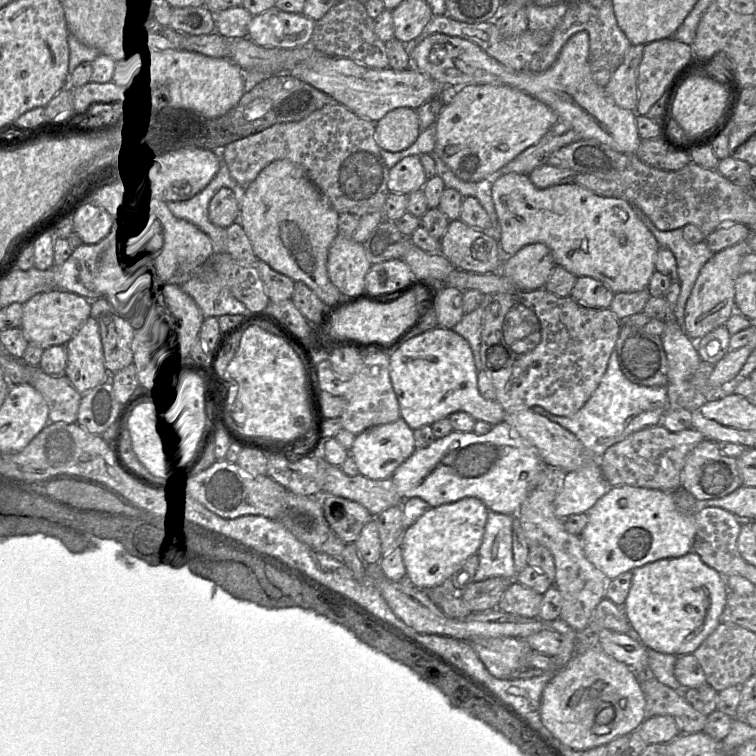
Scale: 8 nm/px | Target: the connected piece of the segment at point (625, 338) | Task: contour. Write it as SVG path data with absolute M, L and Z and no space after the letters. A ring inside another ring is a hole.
M622 322L615 350L620 369L631 382L667 387L668 361L660 336Z

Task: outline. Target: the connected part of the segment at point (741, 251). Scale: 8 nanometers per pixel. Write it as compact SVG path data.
M743 241L714 253L702 267L684 311L684 331L691 340L698 341L712 330L725 325L732 315L735 304L735 280L739 265L742 258L749 252L748 241Z

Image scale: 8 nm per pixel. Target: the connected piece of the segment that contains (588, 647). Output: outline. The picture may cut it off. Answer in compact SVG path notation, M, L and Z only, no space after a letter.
M579 633L579 648L543 690L540 715L543 724L565 745L574 750L589 750L607 745L616 737L629 736L636 731L646 719L645 697L639 676L630 667L605 653L595 641L595 637Z

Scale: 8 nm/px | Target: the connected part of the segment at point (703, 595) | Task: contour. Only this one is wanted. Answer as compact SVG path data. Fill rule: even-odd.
M691 551L678 558L664 558L635 568L623 609L631 627L638 634L639 641L646 648L680 657L692 654L720 624L727 595L726 578Z

